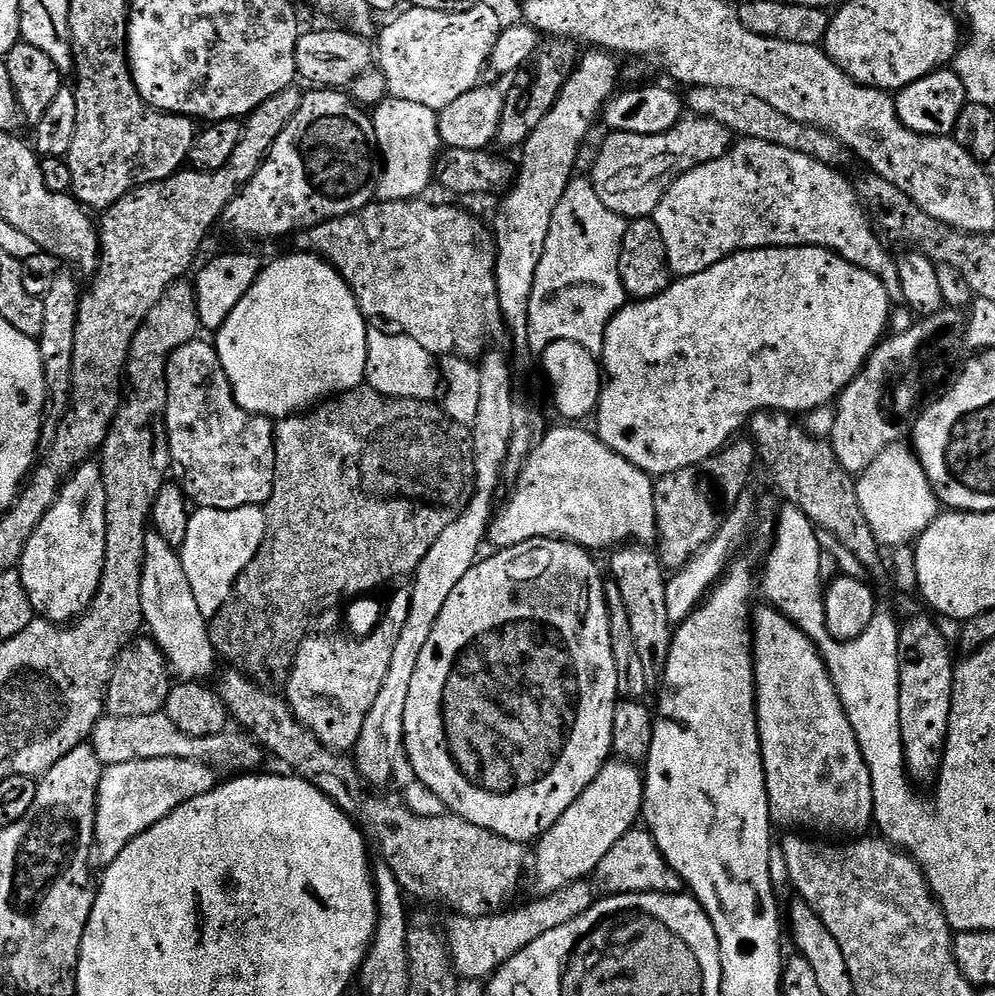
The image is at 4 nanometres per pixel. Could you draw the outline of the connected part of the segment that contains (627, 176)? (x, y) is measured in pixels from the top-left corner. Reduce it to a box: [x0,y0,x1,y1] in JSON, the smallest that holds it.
[590,116,734,218]

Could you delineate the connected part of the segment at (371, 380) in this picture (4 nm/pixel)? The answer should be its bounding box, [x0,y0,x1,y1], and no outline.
[367,330,442,401]

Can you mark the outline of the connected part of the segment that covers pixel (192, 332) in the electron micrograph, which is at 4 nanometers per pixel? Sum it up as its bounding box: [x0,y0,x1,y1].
[126,279,201,424]

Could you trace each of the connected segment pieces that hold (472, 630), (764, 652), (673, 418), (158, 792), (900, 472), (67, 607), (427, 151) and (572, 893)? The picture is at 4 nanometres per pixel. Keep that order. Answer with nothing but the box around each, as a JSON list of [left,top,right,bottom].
[[404,538,619,842],[754,607,874,838],[594,245,890,478],[95,758,218,866],[856,440,940,547],[18,462,106,622],[372,97,442,201],[445,881,595,980]]

